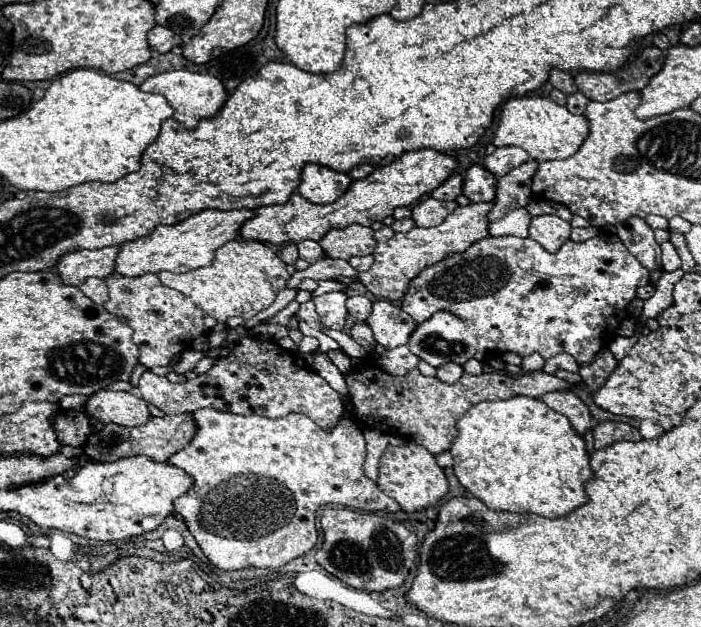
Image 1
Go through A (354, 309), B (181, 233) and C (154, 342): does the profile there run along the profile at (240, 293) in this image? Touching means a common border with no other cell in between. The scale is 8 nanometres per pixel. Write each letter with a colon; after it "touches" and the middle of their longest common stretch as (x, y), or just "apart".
A: apart
B: touches (200, 266)
C: touches (187, 298)

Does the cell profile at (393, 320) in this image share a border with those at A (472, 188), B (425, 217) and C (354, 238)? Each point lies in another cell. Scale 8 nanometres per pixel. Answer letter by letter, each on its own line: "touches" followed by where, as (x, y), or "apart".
A: apart
B: apart
C: apart

